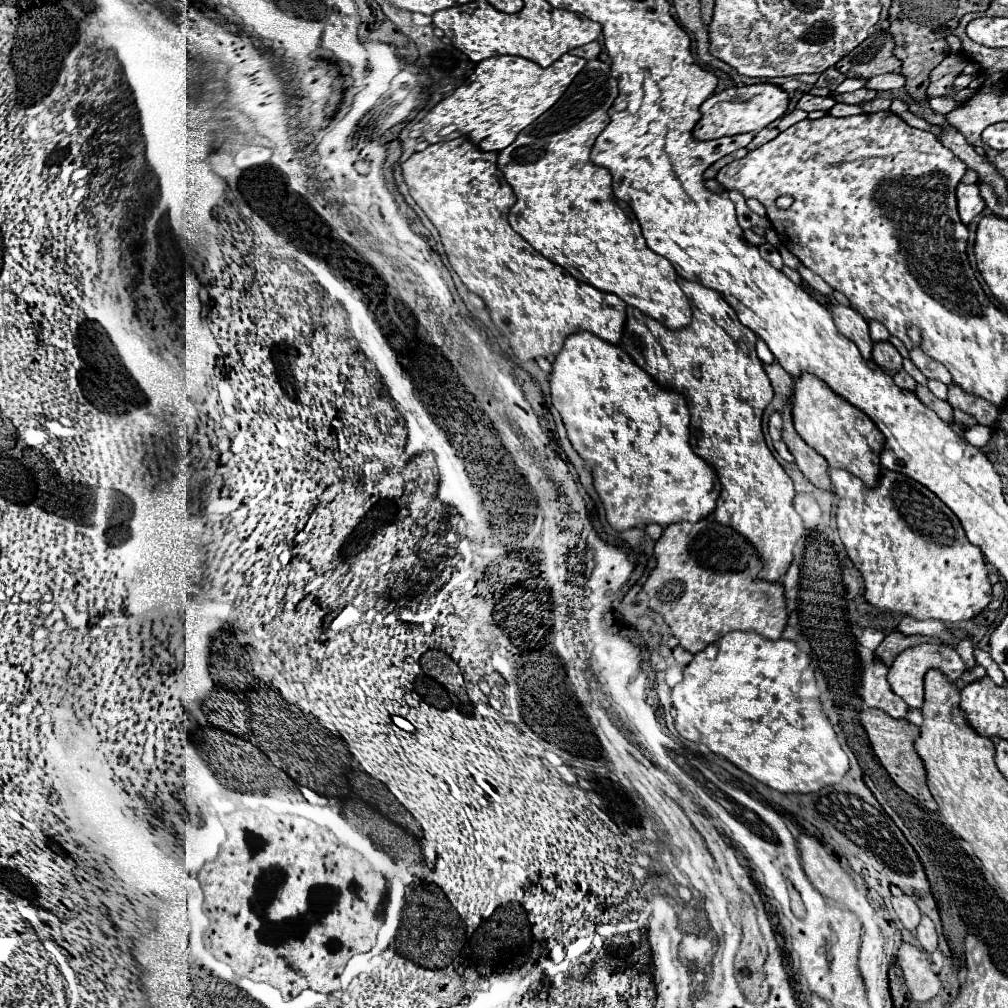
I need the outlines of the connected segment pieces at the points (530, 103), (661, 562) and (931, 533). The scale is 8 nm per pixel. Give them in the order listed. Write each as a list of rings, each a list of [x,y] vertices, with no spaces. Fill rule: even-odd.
[[[565,53],[547,69],[529,59],[499,55],[477,63],[471,77],[465,79],[449,97],[441,99],[419,123],[423,139],[441,143],[443,139],[467,137],[483,151],[501,151],[511,145],[521,129],[543,115],[571,85],[575,75],[585,67],[585,59]]]
[[[703,519],[699,523],[673,523],[665,529],[663,537],[655,543],[657,567],[651,571],[649,579],[643,585],[643,591],[649,595],[649,607],[663,615],[673,635],[679,639],[679,645],[689,653],[699,653],[713,641],[721,639],[729,631],[755,631],[767,639],[779,639],[787,625],[785,595],[779,581],[769,583],[757,579],[763,569],[761,555],[755,547],[739,535],[735,529],[725,527],[713,519]]]
[[[831,469],[831,481],[833,481],[833,487],[835,487],[835,495],[839,497],[839,503],[837,503],[837,529],[839,529],[839,537],[847,549],[847,555],[849,559],[853,561],[853,565],[859,569],[861,577],[863,577],[863,583],[865,583],[865,601],[877,609],[883,609],[883,611],[891,611],[891,613],[899,613],[899,615],[909,615],[913,619],[937,619],[937,621],[943,621],[943,623],[959,623],[959,621],[967,621],[967,619],[973,619],[977,617],[993,599],[993,587],[989,583],[989,571],[985,567],[985,559],[983,559],[983,553],[969,543],[969,539],[965,537],[965,531],[959,523],[959,519],[955,517],[955,513],[937,497],[933,495],[927,487],[923,487],[921,483],[909,479],[907,475],[901,475],[901,473],[893,473],[893,471],[885,471],[881,475],[881,481],[875,489],[869,489],[861,479],[857,479],[855,475],[843,471],[843,469]]]

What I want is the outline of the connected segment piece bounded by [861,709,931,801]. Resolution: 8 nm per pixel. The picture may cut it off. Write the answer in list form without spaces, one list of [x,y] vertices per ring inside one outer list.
[[[865,709],[865,711],[861,711],[861,725],[867,731],[873,753],[877,755],[879,763],[887,769],[891,779],[905,793],[915,797],[917,801],[931,799],[931,793],[927,789],[927,779],[925,779],[927,773],[925,773],[925,767],[923,767],[923,761],[917,755],[917,751],[913,749],[913,741],[919,737],[919,727],[915,727],[913,723],[909,725],[909,721],[905,721],[905,719],[893,719],[887,713],[883,713],[881,709]]]

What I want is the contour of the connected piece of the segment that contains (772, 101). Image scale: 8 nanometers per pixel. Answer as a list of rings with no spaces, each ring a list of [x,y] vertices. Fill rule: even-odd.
[[[757,83],[757,85],[747,85],[747,87],[729,87],[723,89],[721,93],[713,93],[711,99],[707,99],[701,105],[701,119],[693,127],[693,137],[701,141],[709,139],[719,139],[725,135],[739,135],[747,131],[761,131],[765,129],[771,121],[783,117],[787,113],[789,97],[787,93],[769,83]]]

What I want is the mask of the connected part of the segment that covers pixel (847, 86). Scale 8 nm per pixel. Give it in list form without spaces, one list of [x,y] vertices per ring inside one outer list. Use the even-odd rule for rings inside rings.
[[[845,79],[839,87],[835,87],[833,91],[831,91],[831,95],[835,97],[835,95],[839,95],[839,93],[847,93],[847,91],[857,91],[857,89],[861,89],[861,87],[865,87],[865,79]]]

